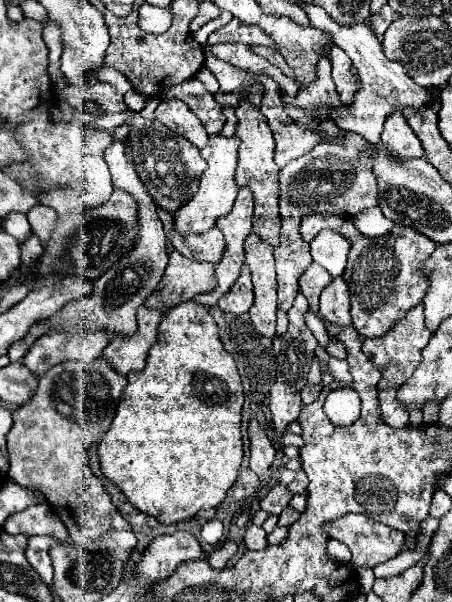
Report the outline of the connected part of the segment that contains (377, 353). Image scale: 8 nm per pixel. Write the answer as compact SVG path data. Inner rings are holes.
M416 305L412 307L402 319L398 319L390 331L382 337L382 339L366 339L363 343L362 351L366 356L370 356L370 360L376 367L380 367L382 371L382 379L378 381L376 389L378 389L378 401L380 401L380 417L384 419L384 423L392 429L402 429L406 427L410 421L408 417L396 417L394 409L398 407L396 403L396 391L398 387L408 381L408 377L412 375L412 371L420 365L422 359L422 349L428 345L432 331L424 325L424 313L422 313L424 305Z

